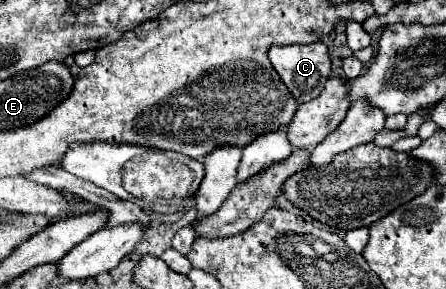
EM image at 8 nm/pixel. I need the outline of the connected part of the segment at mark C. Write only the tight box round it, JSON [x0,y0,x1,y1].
[269,41,331,103]

